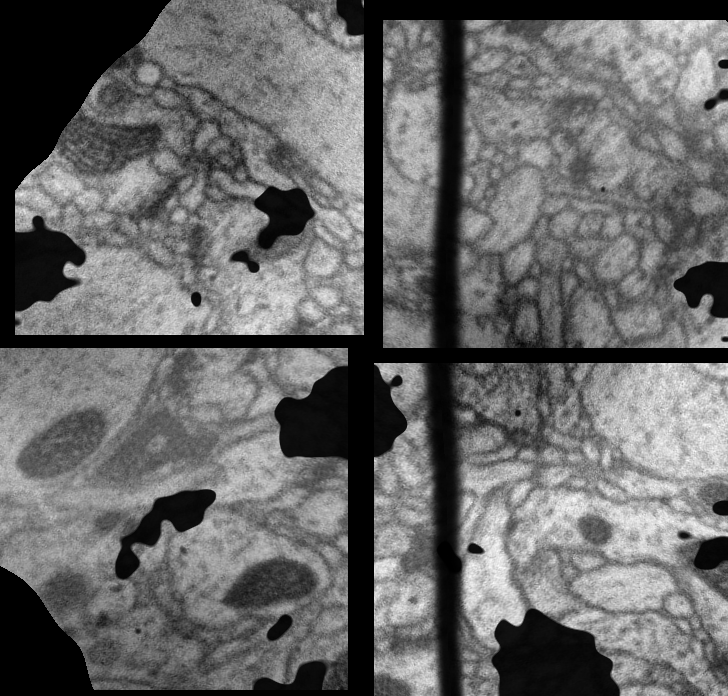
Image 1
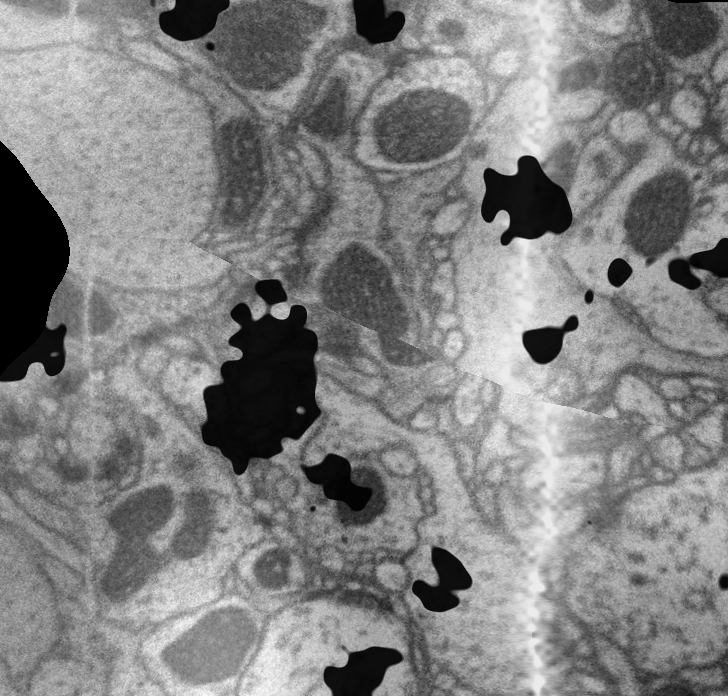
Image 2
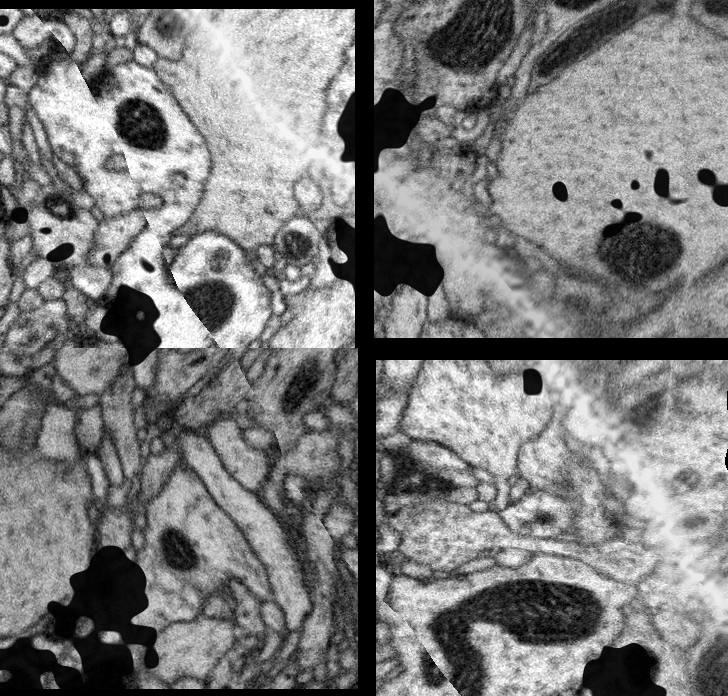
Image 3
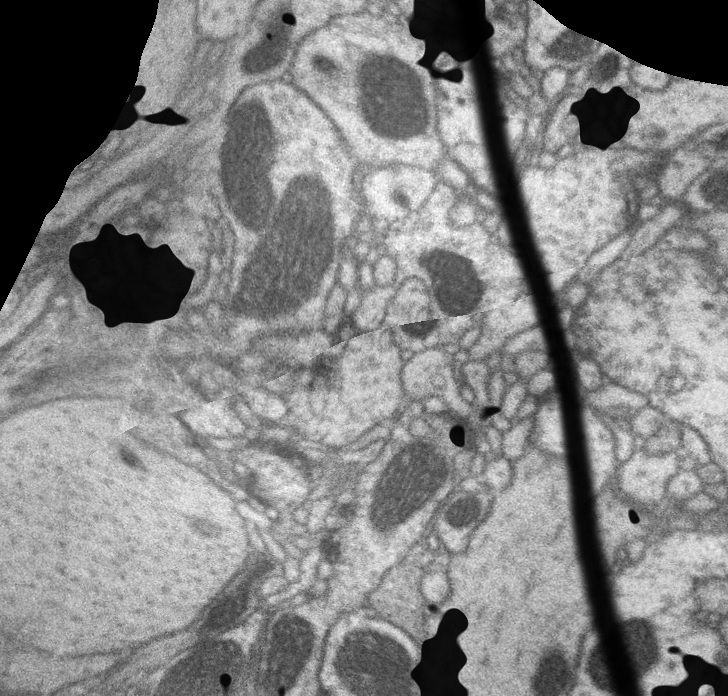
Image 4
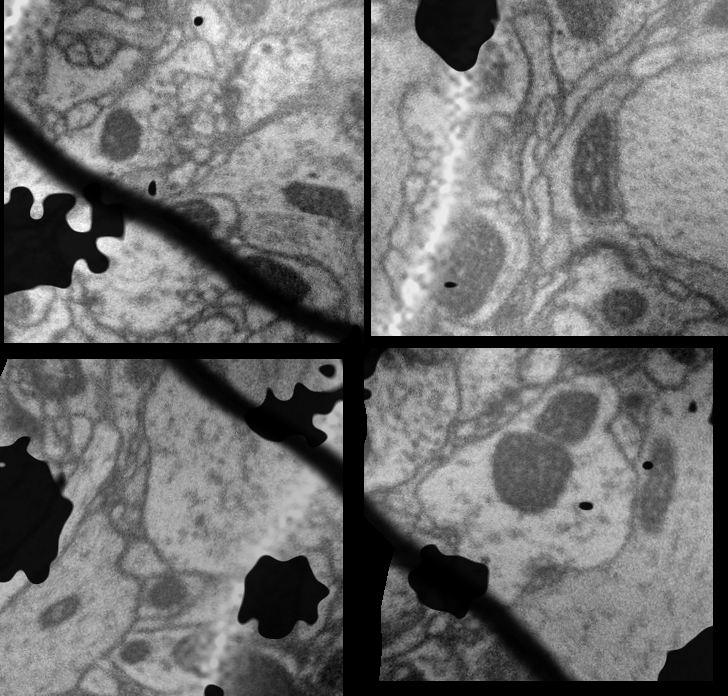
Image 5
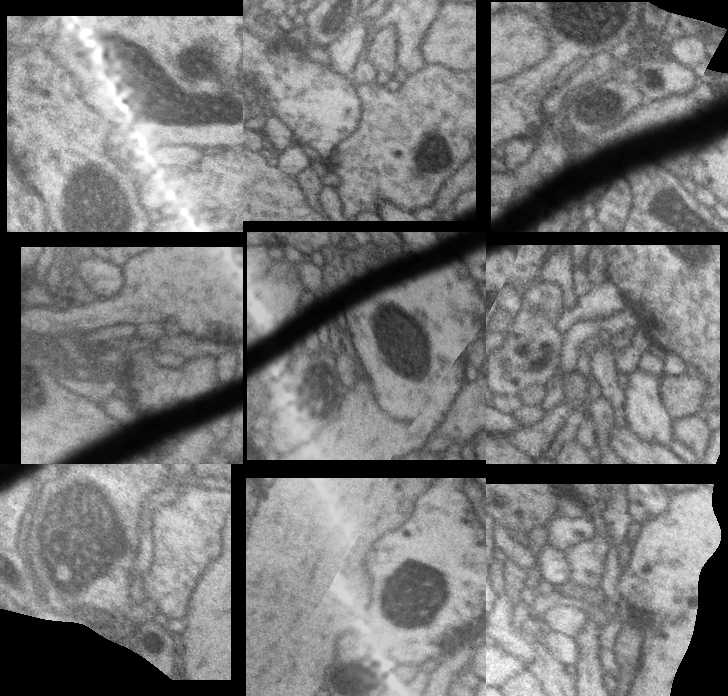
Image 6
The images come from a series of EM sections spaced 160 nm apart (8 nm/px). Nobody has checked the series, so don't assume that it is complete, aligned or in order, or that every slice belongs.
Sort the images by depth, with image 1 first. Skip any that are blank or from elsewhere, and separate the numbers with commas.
1, 3, 6, 4, 2, 5

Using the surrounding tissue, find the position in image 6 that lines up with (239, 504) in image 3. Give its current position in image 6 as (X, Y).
(350, 160)

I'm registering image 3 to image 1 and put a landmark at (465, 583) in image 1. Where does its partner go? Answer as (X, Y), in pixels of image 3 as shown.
(286, 538)

